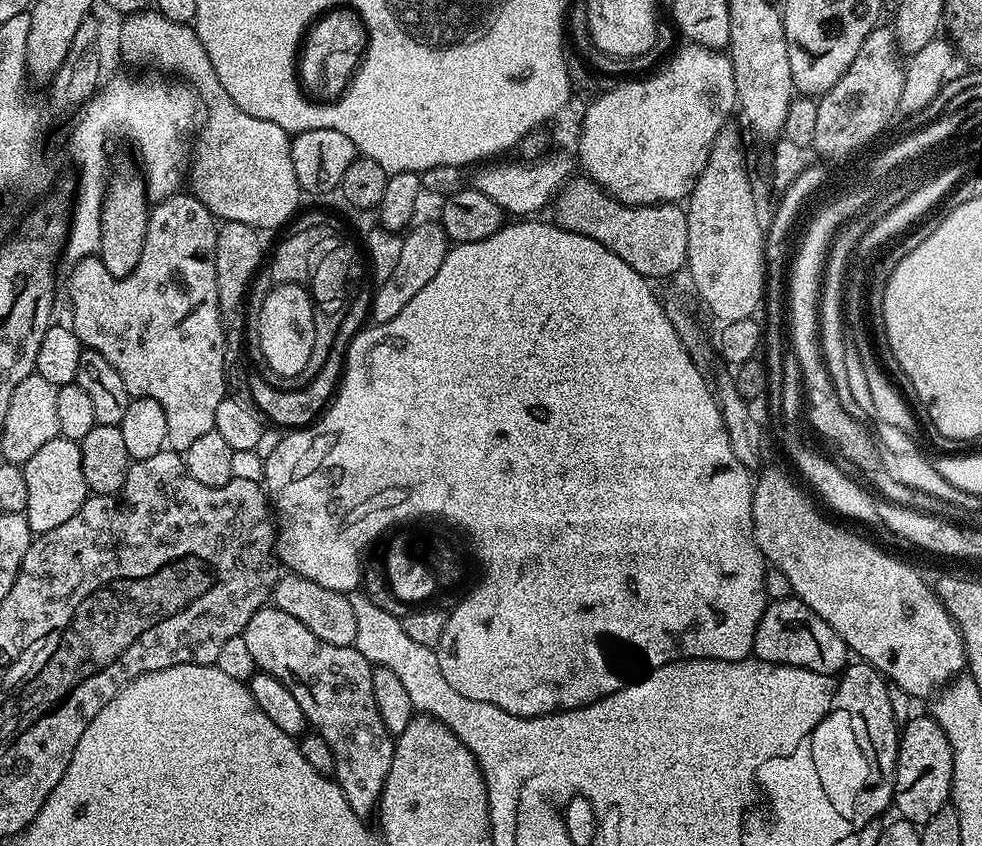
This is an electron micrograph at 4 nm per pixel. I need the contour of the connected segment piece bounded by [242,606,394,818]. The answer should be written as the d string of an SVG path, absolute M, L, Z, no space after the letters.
M274 606L256 611L254 618L246 622L243 640L255 667L278 678L294 694L309 725L334 750L334 779L346 794L350 810L361 818L368 818L371 812L373 815L380 803L386 774L390 774L394 743L382 722L382 714L378 714L378 706L374 706L373 665L354 646L330 646L330 642L314 638L298 618L290 618L290 614Z

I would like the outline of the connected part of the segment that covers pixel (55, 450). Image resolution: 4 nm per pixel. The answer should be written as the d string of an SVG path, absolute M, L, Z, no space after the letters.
M58 435L35 454L30 454L22 467L26 478L26 515L33 534L62 526L62 522L74 518L74 514L78 514L80 507L88 501L90 493L86 474L82 474L82 454L77 441Z

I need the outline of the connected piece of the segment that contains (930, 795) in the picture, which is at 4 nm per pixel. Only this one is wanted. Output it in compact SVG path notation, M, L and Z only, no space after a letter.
M930 714L913 715L899 729L900 748L896 751L896 781L892 803L899 819L923 826L949 803L952 794L954 758L942 726Z

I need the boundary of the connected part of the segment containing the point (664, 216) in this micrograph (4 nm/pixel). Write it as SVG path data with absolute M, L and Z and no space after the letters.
M583 174L573 175L567 182L560 187L560 193L550 205L551 219L562 230L570 230L574 234L586 234L586 238L594 238L594 242L602 242L602 246L606 246L606 250L610 250L614 254L618 254L618 258L622 258L622 262L626 262L626 266L630 266L634 270L638 270L638 274L642 274L649 281L657 282L663 276L672 276L675 272L683 273L688 263L688 214L687 211L679 203L671 204L624 204L618 198L614 198L602 186L598 186L589 176Z

